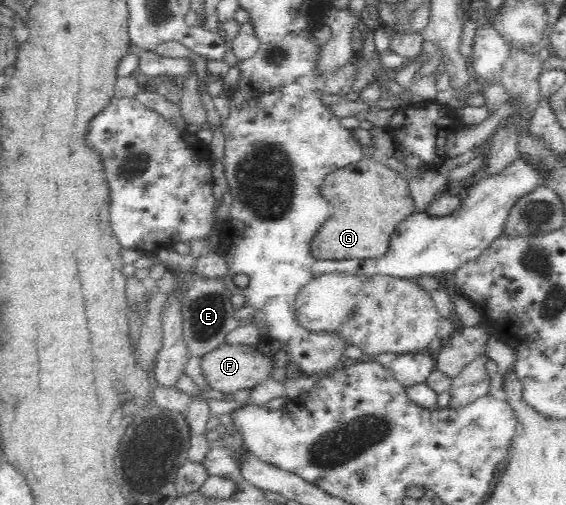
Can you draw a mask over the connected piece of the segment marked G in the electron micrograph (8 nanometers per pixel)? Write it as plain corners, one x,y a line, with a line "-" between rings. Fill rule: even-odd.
363,157
351,165
333,170
326,176
321,192
334,207
334,214
313,241
313,256
319,260
347,261
384,256
388,253
394,230
409,218
410,214
416,213
416,203
410,190
408,175
392,170
388,165
376,162
372,158

